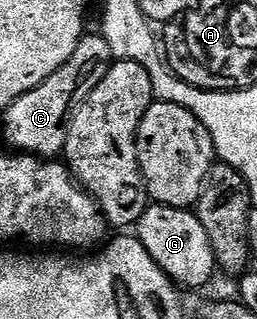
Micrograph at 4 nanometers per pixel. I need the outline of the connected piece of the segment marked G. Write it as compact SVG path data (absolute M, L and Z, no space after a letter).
M149 203L142 218L135 224L134 232L142 246L146 246L150 258L154 258L160 269L181 289L207 289L212 284L218 272L216 255L210 246L210 237L206 235L206 226L202 226L195 211Z

